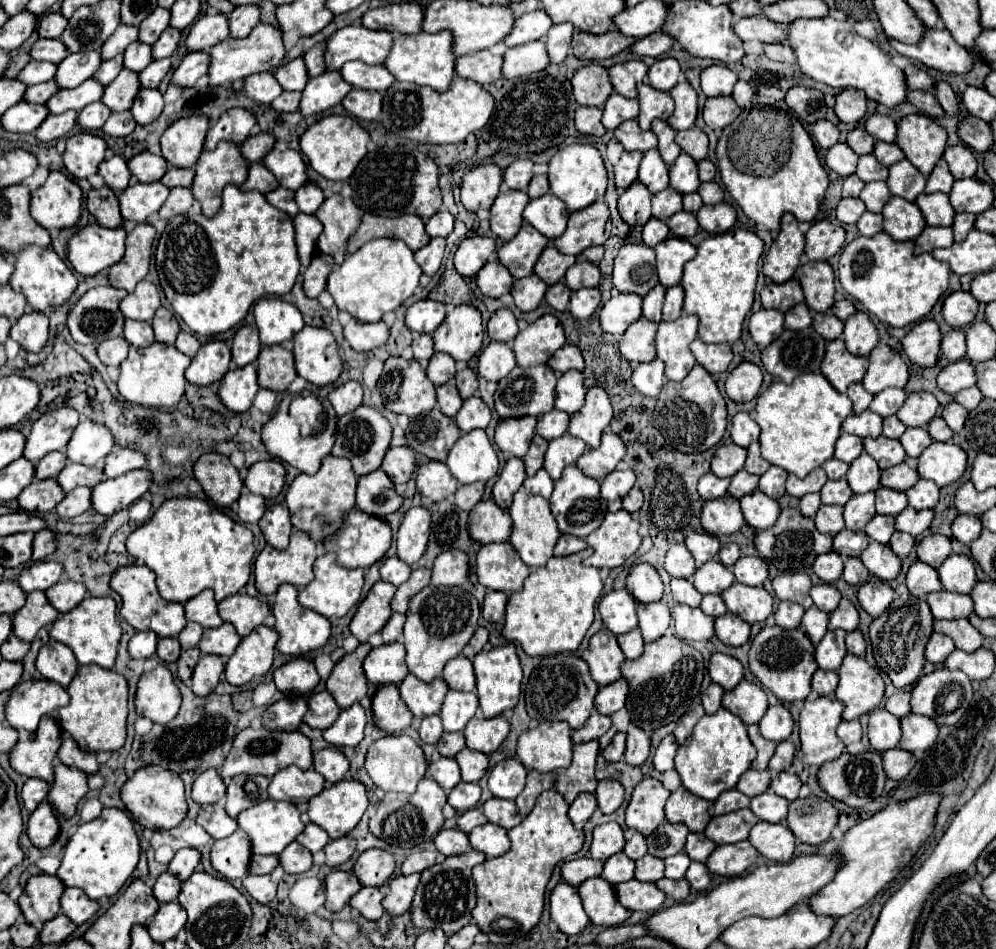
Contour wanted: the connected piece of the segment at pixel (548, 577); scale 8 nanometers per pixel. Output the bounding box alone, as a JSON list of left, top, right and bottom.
[503,550,603,656]

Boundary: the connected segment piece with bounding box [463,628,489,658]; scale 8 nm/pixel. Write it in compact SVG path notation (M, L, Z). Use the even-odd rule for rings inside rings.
M477 628L475 630L475 636L469 640L469 644L463 648L463 654L467 656L467 658L473 658L475 654L479 654L485 646L487 646L487 636L489 636L489 632L485 630L485 628Z

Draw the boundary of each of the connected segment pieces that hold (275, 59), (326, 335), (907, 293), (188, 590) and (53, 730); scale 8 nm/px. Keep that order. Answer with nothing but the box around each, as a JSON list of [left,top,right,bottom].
[[209,24,285,86],[293,326,343,386],[839,232,951,328],[127,498,255,604],[9,716,61,782]]

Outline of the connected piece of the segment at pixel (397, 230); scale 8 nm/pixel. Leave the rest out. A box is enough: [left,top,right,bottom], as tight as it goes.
[347,214,431,254]

